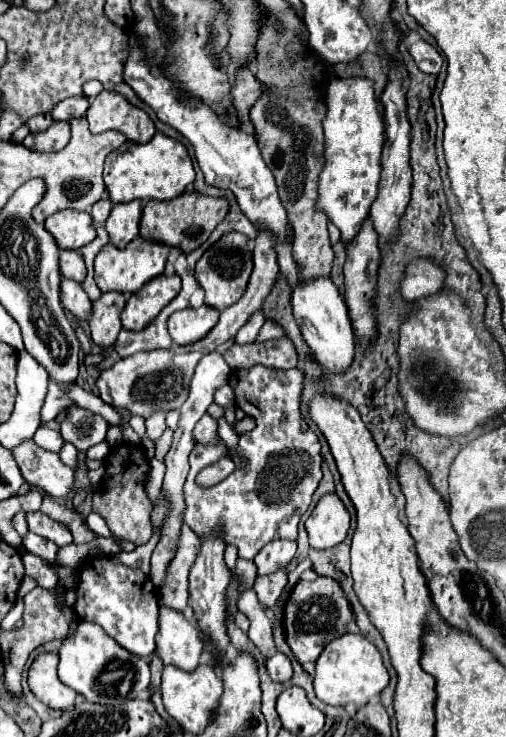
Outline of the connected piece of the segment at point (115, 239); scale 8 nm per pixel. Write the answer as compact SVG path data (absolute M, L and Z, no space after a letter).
M132 200L128 204L116 204L106 220L106 230L110 234L110 242L118 248L124 248L132 238L138 236L142 216L142 202Z

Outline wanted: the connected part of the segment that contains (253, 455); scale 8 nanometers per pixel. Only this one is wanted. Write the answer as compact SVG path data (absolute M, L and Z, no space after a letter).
M254 366L232 374L230 386L236 394L236 406L256 420L254 430L238 436L240 454L248 460L248 464L242 472L236 470L226 480L204 488L196 484L198 472L214 464L218 458L228 456L228 448L224 442L214 446L196 444L190 452L190 472L184 484L184 522L198 534L208 534L220 526L224 530L226 544L234 544L240 558L254 560L258 550L274 538L296 540L298 520L308 510L312 494L322 480L322 456L318 436L310 430L300 412L300 396L304 388L302 370L282 372Z

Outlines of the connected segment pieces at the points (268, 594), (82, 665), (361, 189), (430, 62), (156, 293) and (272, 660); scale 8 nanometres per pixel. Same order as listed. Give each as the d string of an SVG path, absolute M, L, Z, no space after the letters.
M280 568L280 572L272 572L268 576L256 576L254 590L258 594L260 604L264 608L272 610L274 602L278 600L278 596L286 588L286 584L288 584L288 580L286 580L286 568Z
M78 620L74 634L62 640L58 656L58 678L88 702L124 704L124 700L140 698L150 684L148 662L142 656L124 650L98 624L88 624L86 620Z
M334 78L328 86L326 106L328 106L328 114L326 114L324 124L322 124L324 134L326 134L326 140L324 140L324 168L320 172L316 210L324 212L328 216L328 220L334 226L338 226L338 230L342 232L342 236L340 236L342 242L348 244L360 232L362 224L370 216L372 200L376 200L378 180L380 180L380 154L382 154L382 146L384 146L384 136L382 136L384 124L382 124L382 118L380 118L378 104L374 100L372 82L366 80L366 78L348 78L348 80Z
M418 40L408 50L410 50L416 66L422 72L428 72L428 74L438 74L440 72L440 68L442 68L442 56L438 54L438 50L434 46L430 46L424 40Z
M158 276L156 280L144 284L138 292L130 296L126 308L120 316L126 330L142 330L158 316L158 312L180 292L180 276Z
M274 652L272 656L268 656L266 670L268 670L268 676L280 684L284 684L292 678L292 664L282 652Z

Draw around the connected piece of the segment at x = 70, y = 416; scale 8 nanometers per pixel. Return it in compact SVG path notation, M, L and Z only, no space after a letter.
M68 406L66 418L60 424L60 434L66 442L72 442L78 450L84 452L90 446L104 442L109 426L98 414L92 414L78 406Z

